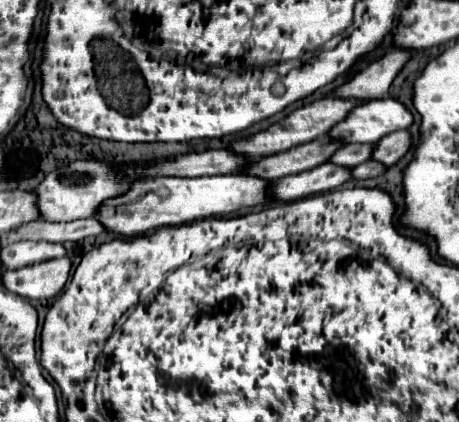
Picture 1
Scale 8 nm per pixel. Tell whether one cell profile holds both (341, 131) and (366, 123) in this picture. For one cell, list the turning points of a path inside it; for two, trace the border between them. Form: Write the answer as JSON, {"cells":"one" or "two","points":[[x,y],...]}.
{"cells":"one","points":[[353,125]]}

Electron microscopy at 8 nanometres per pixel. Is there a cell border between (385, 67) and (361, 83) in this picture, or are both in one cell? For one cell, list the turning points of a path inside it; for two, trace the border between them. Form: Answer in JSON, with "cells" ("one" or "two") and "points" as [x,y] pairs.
{"cells":"one","points":[[379,82]]}

